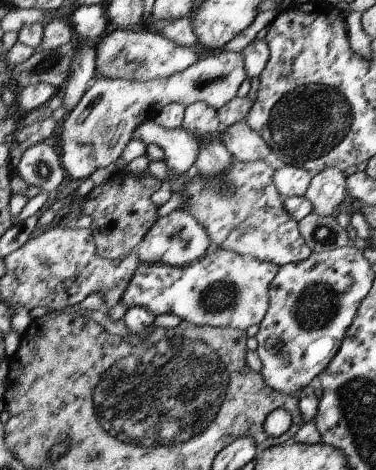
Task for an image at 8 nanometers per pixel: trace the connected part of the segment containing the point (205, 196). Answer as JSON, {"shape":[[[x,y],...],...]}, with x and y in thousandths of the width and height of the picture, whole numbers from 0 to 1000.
{"shape":[[[699,338],[673,347],[620,347],[604,368],[540,381],[529,368],[508,377],[508,364],[487,372],[460,372],[439,343],[396,351],[396,372],[428,385],[428,398],[455,406],[455,415],[487,415],[487,440],[476,449],[503,453],[529,479],[545,483],[551,504],[566,521],[598,534],[636,538],[646,547],[673,547],[684,555],[710,555],[737,568],[769,560],[811,555],[832,534],[816,526],[811,509],[790,487],[790,470],[774,466],[753,436],[753,419],[731,398],[731,360]]]}

